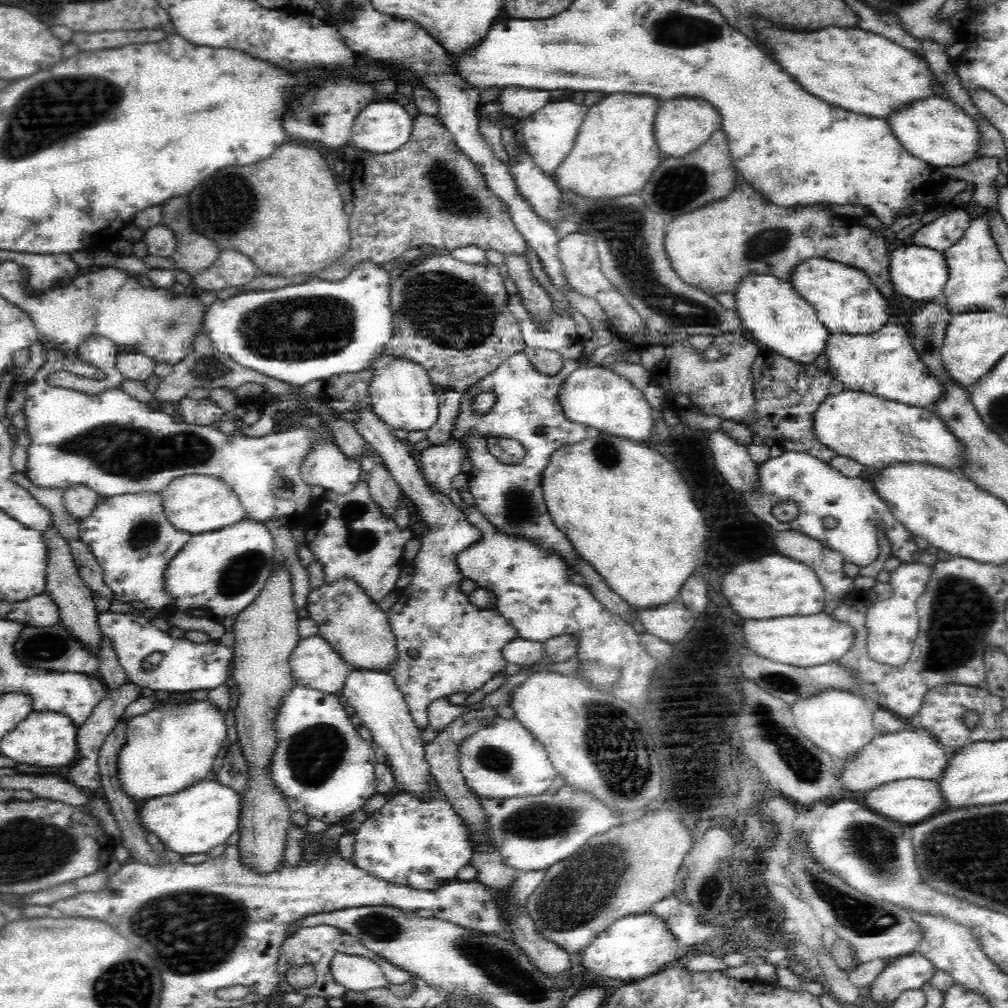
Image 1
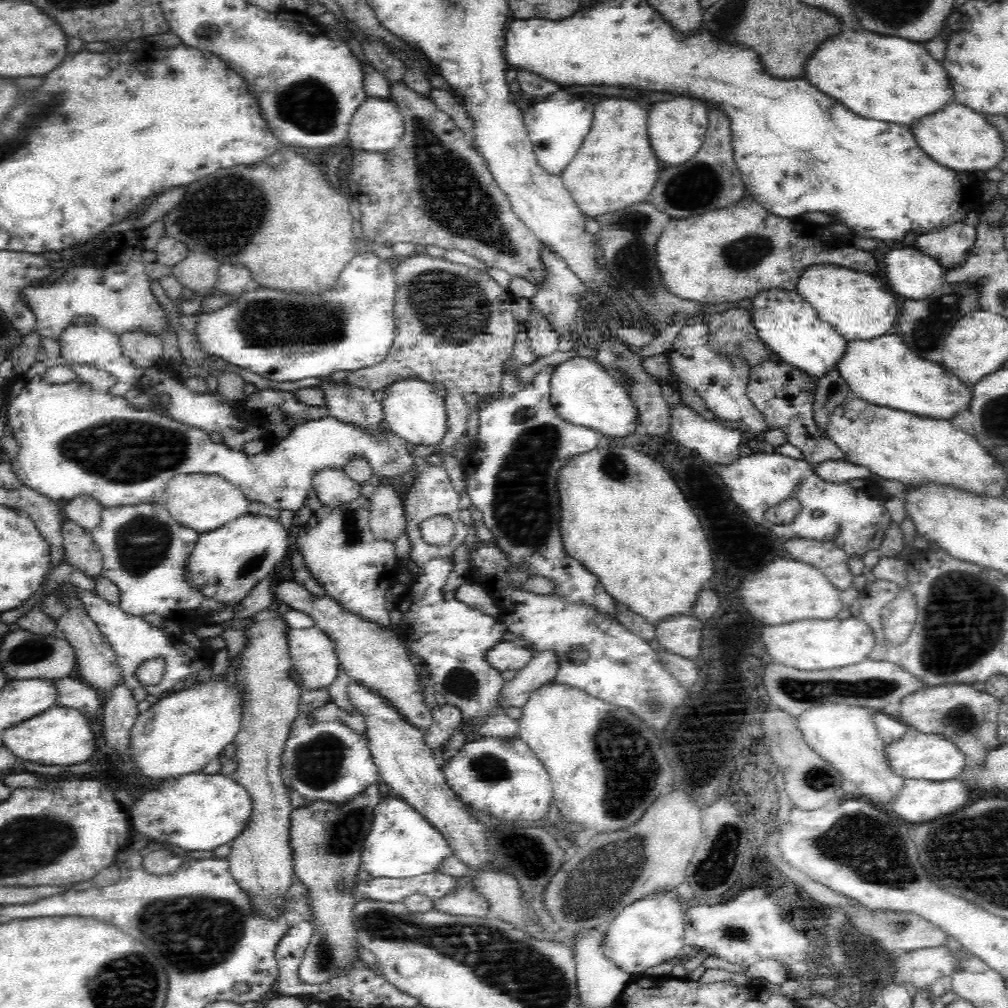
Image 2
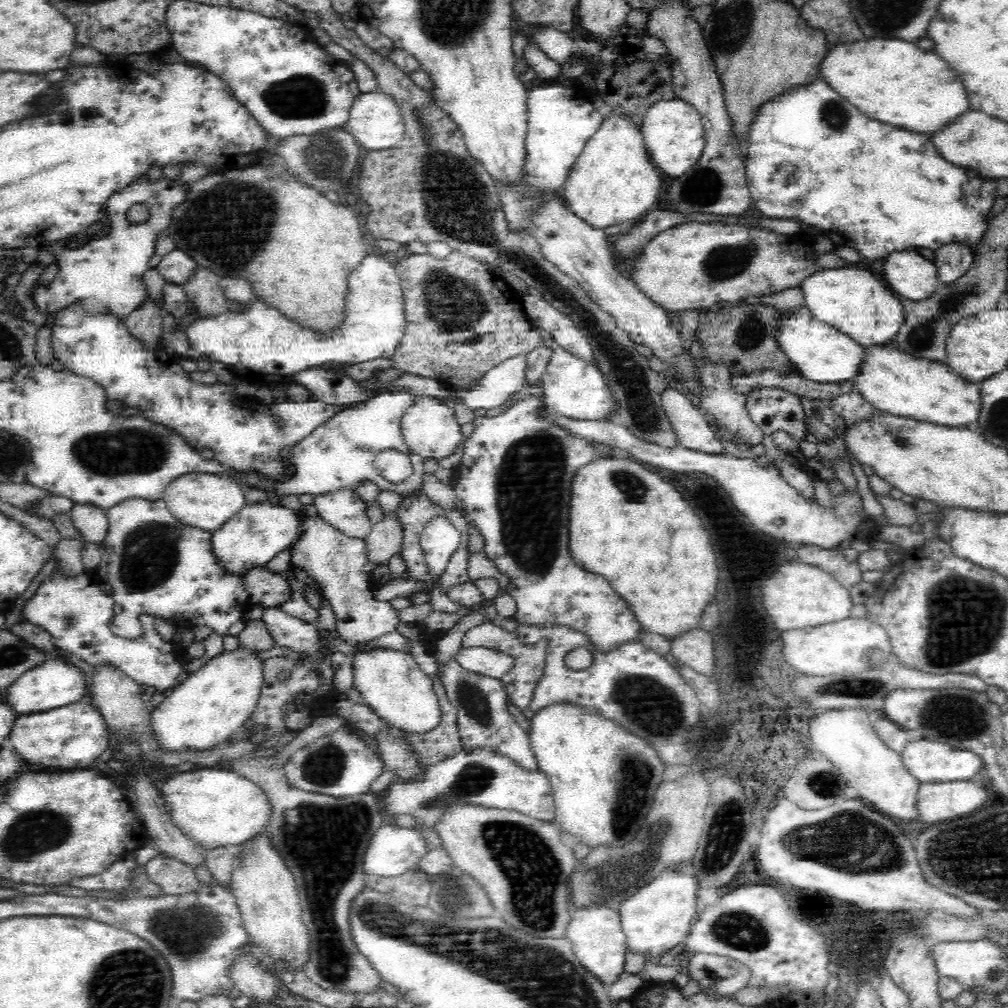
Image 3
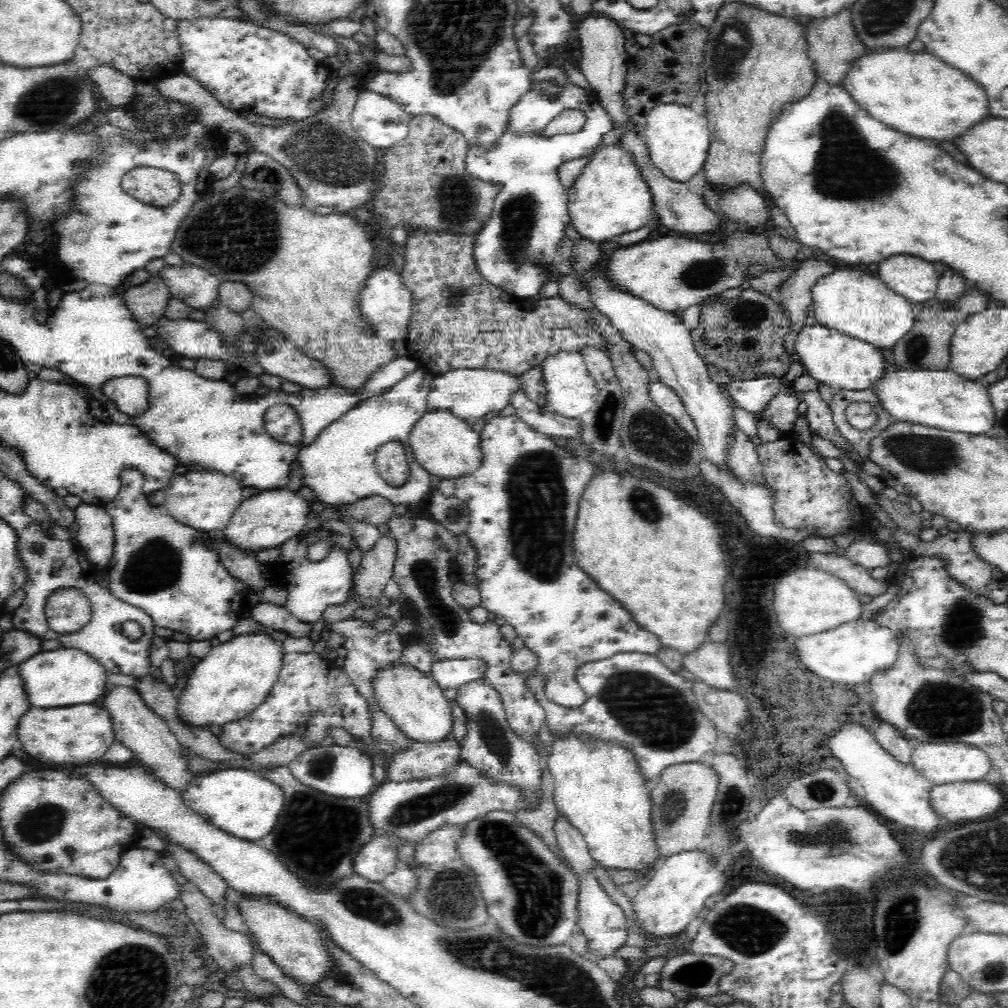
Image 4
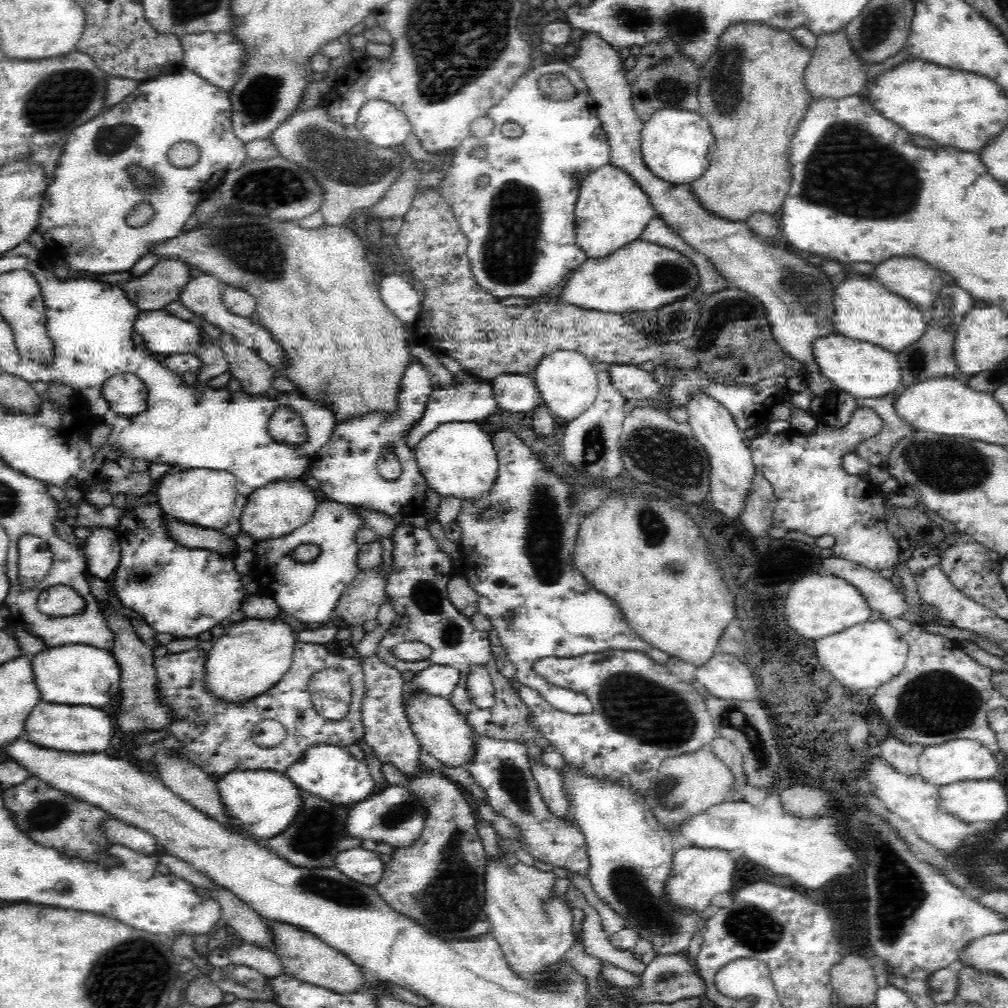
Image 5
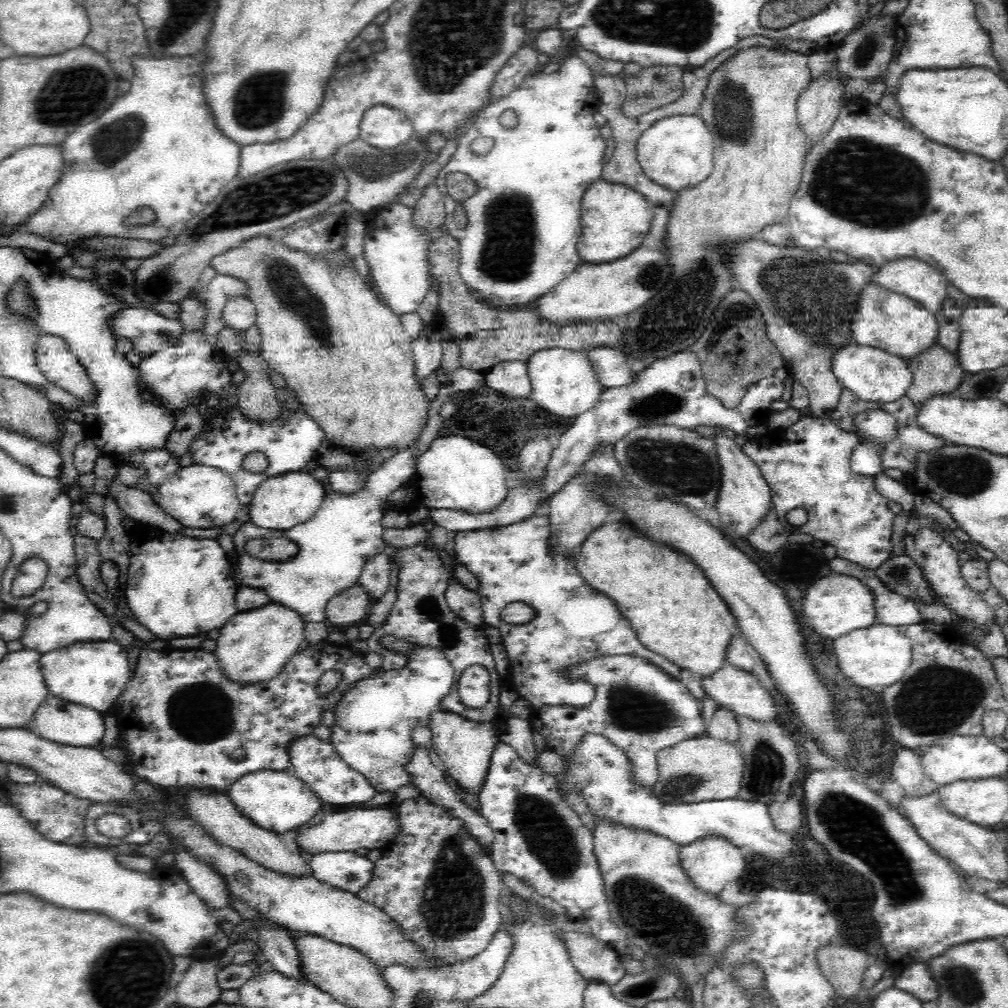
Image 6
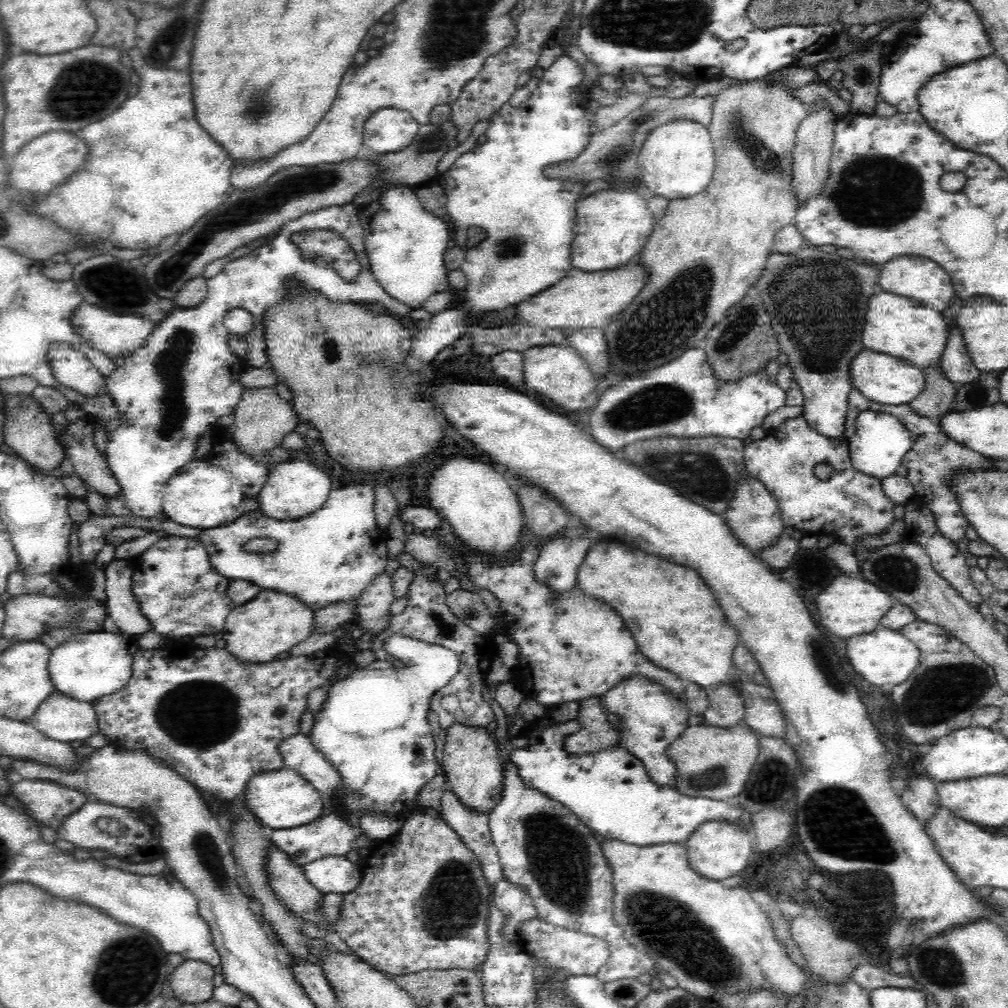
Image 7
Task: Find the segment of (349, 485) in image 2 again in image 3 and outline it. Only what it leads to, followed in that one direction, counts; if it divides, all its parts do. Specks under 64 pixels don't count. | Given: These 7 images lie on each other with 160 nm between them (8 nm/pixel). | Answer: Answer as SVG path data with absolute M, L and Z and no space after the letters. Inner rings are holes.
M340 487L317 494L313 504L323 518L352 537L368 536L371 524L366 516L366 504L352 487Z

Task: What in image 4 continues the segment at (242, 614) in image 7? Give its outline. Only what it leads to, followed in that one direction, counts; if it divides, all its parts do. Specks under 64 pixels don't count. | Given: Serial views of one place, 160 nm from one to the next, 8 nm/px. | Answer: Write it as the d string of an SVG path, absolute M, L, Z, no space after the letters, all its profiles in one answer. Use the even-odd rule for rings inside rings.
M262 633L233 637L212 648L204 658L197 660L187 677L186 687L176 697L177 720L185 728L206 730L247 718L261 703L278 680L284 652L282 643L276 643Z

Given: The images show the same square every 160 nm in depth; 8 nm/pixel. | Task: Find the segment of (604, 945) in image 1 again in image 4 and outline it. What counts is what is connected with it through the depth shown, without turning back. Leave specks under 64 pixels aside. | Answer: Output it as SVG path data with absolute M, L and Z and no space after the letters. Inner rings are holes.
M697 849L680 852L664 859L645 881L640 882L636 896L630 900L634 910L636 928L650 940L672 940L686 926L703 915L708 897L718 897L726 882L726 876L718 872L707 854Z

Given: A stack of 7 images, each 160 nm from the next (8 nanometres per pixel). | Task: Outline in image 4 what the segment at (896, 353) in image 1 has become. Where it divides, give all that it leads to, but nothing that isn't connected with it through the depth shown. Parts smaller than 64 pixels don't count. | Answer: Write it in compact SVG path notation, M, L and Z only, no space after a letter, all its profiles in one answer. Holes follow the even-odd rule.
M887 364L886 370L871 384L874 396L894 421L932 426L940 430L981 434L993 425L993 406L986 396L986 386L964 380L950 370L909 370Z

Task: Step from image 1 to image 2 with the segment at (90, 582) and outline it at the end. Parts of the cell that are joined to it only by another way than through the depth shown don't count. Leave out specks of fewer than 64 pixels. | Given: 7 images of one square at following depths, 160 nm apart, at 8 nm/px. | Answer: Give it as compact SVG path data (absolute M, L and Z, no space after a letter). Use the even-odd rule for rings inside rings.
M66 518L62 521L65 562L90 579L101 575L103 558L87 530Z

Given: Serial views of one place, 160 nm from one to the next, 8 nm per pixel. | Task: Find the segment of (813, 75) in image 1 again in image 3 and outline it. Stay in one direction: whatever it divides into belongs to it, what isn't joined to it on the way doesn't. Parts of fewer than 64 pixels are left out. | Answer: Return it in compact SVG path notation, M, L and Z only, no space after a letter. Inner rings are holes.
M866 36L857 41L844 41L825 54L817 76L872 120L920 132L944 128L948 126L944 122L952 122L968 106L964 86L940 56L924 52L914 44L903 38L884 40Z

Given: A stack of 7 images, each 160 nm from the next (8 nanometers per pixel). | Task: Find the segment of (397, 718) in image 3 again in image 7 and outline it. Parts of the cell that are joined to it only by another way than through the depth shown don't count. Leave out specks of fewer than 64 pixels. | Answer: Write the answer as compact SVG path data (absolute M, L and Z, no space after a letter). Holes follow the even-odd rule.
M453 722L442 731L444 737L443 767L447 780L447 787L456 793L456 796L482 813L486 813L499 799L501 788L502 764L498 759L498 747L495 736L485 726L466 725Z

